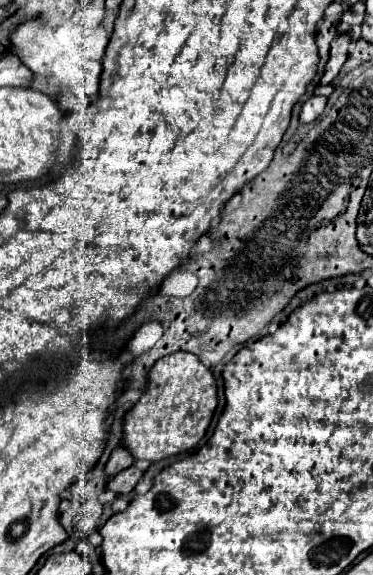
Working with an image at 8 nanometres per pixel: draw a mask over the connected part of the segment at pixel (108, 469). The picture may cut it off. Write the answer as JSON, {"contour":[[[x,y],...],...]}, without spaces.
{"contour":[[[117,446],[111,452],[111,456],[109,456],[103,472],[105,472],[105,476],[111,478],[120,471],[125,470],[125,468],[129,468],[131,464],[133,464],[133,456],[123,446]]]}

